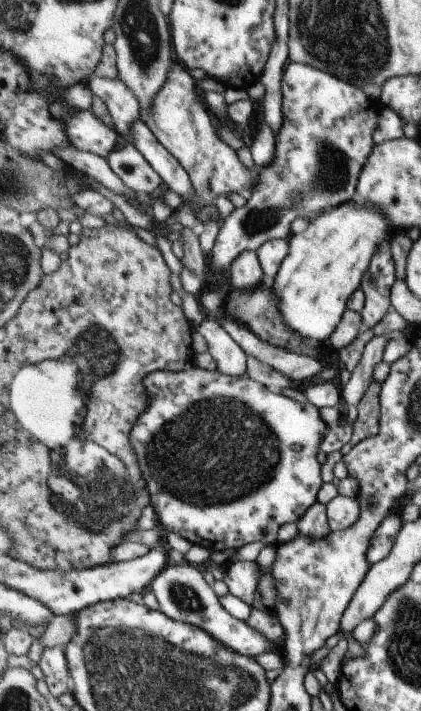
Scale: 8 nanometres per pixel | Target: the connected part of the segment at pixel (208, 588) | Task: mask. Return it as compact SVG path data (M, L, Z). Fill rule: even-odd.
M185 562L183 564L167 564L157 578L148 585L159 603L159 610L163 614L167 614L169 618L173 618L175 622L185 622L185 624L193 624L203 628L223 646L227 646L243 656L256 658L265 654L265 652L273 652L275 644L261 632L257 632L255 628L251 628L244 620L234 618L221 606L219 596L215 594L213 586L207 582L204 572L197 570L195 566Z

